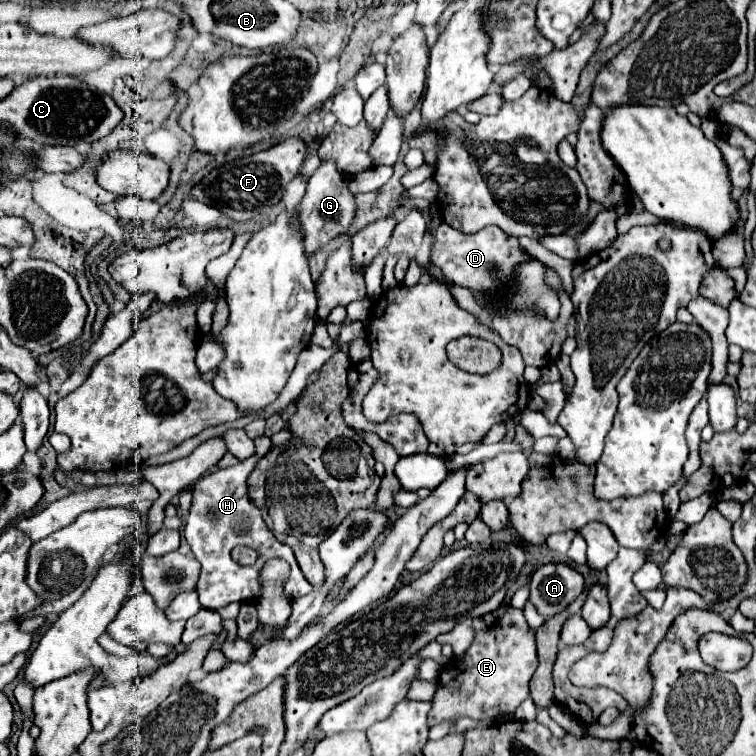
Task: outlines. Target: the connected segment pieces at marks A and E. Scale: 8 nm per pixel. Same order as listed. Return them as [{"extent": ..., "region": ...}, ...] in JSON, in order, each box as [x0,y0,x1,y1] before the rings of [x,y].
[{"extent":[530,563,584,619],"region":[[[546,563],[536,569],[530,583],[530,603],[548,619],[564,611],[584,591],[584,577],[566,563]]]},{"extent":[428,603,538,727],"region":[[[502,603],[500,607],[506,607],[506,615],[504,609],[500,609],[494,625],[488,627],[484,617],[474,621],[476,639],[466,651],[464,659],[450,663],[450,667],[446,667],[440,675],[440,685],[432,699],[434,705],[428,713],[428,727],[442,721],[456,723],[460,717],[484,719],[514,715],[516,707],[530,695],[528,681],[538,665],[534,631],[530,631],[520,609],[514,609],[508,603]]]}]

